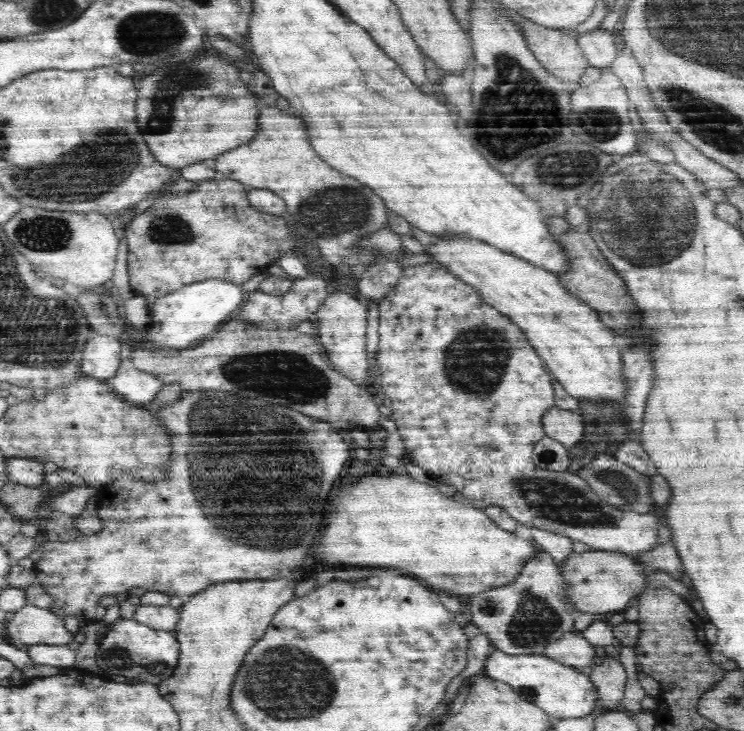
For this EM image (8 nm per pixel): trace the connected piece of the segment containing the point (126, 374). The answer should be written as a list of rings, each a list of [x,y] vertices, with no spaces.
[[[139,368],[118,370],[109,379],[113,389],[126,401],[141,406],[152,402],[166,385],[159,374]]]

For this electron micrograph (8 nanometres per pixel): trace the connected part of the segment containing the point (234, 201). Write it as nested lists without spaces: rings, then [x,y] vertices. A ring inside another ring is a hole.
[[[220,175],[199,181],[190,190],[160,196],[136,216],[126,230],[130,287],[149,300],[186,284],[220,280],[241,287],[283,254],[295,255],[300,246],[286,213],[264,212],[248,201],[250,186]]]

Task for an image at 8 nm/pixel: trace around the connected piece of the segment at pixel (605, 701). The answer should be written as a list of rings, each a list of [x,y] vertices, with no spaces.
[[[604,656],[592,664],[590,679],[600,691],[599,710],[614,709],[625,694],[628,674],[620,662],[620,658]]]

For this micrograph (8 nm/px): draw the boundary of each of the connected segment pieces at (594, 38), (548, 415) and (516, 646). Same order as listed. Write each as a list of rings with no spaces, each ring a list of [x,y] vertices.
[[[605,29],[588,31],[578,37],[577,41],[588,66],[599,69],[610,67],[620,49],[615,32]]]
[[[555,404],[544,412],[542,426],[548,436],[562,441],[568,449],[578,442],[584,430],[583,419],[578,410],[564,410]]]
[[[533,538],[528,543],[534,547],[514,580],[506,586],[492,588],[472,596],[472,623],[486,633],[493,647],[506,653],[529,653],[543,655],[546,644],[557,640],[566,632],[577,632],[574,628],[572,609],[568,609],[560,596],[560,568],[556,561]]]

